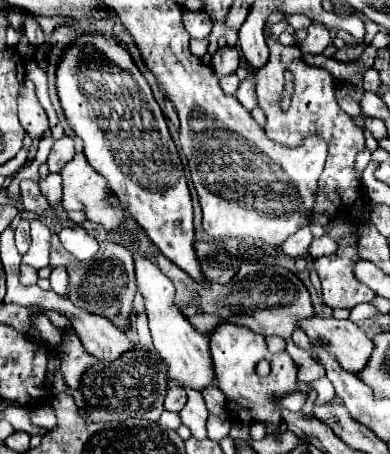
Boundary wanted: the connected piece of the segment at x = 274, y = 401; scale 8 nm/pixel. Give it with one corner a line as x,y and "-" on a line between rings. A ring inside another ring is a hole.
220,323
214,333
210,335
210,353
216,369
216,387
222,389
222,393
228,399
228,415
238,417
242,423
258,423
266,421
268,431
276,431
280,423
280,401
286,395
292,395
296,391
310,393
310,385
298,383
296,379
296,365
292,357
286,351
270,353
266,349
264,335
258,335
250,329
242,329
240,325
232,323
-
260,359
270,361
270,373
266,377
260,377
256,373
256,363

